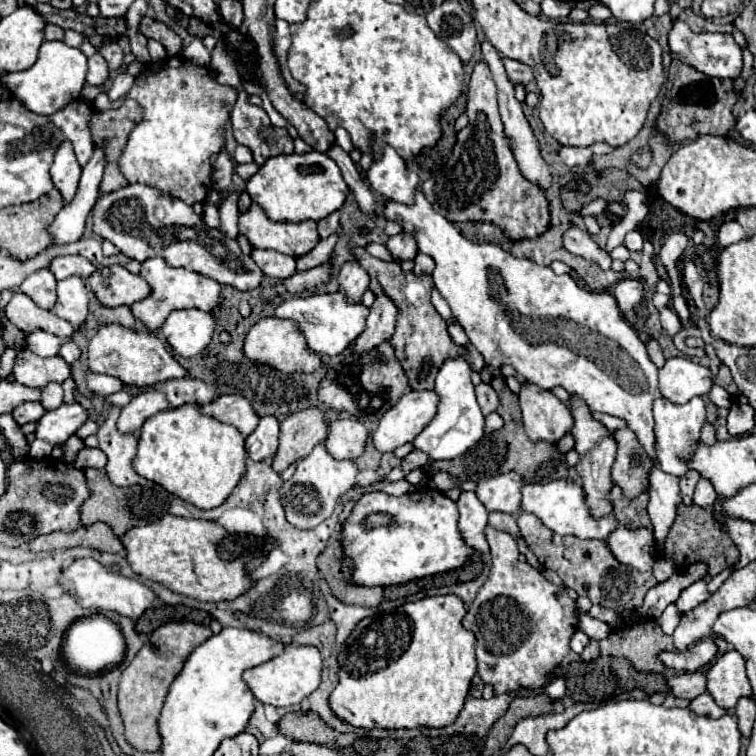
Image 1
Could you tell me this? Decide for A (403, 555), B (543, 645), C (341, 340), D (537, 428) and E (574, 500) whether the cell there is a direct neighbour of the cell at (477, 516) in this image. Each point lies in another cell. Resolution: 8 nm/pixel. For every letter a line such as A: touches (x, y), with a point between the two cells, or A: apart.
A: touches (458, 529)
B: touches (487, 540)
C: apart
D: apart
E: apart

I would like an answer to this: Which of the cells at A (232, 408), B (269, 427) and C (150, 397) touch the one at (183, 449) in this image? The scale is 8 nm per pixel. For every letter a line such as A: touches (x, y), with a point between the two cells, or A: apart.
A: touches (221, 421)
B: touches (245, 449)
C: touches (151, 416)

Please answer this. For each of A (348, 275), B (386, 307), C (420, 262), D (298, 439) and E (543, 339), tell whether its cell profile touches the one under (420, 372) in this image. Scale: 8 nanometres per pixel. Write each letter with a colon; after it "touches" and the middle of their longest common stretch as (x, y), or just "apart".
A: touches (363, 269)
B: touches (396, 311)
C: touches (420, 275)
D: apart
E: touches (475, 349)

